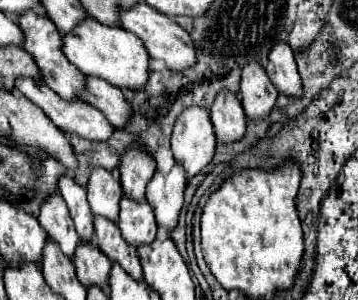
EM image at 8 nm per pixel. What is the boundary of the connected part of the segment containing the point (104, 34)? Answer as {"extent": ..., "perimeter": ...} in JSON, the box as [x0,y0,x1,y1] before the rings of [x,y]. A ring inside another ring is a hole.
{"extent":[62,16,150,90],"perimeter":[[[88,16],[72,32],[62,36],[62,52],[84,74],[98,76],[118,88],[138,90],[144,88],[144,82],[148,82],[150,74],[148,52],[144,50],[140,38],[136,38],[132,32],[124,30],[122,26],[100,24]]]}

